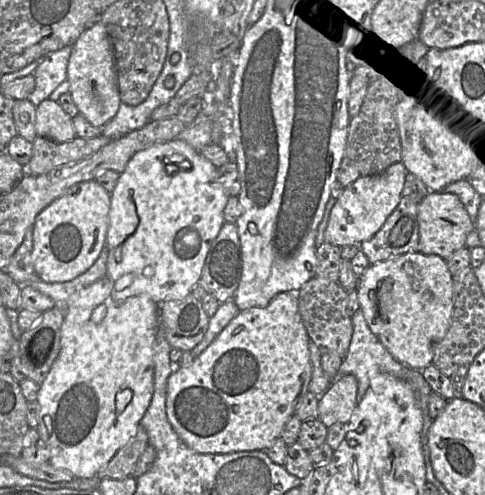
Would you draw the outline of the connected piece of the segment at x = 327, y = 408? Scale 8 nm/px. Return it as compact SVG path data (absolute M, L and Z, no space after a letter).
M352 374L336 377L330 387L319 396L318 418L326 427L335 423L348 424L357 406L358 380Z

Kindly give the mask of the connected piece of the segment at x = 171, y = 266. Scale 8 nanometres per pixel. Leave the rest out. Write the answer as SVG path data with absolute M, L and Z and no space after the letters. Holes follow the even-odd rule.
M178 138L152 145L137 152L129 160L110 197L106 265L107 276L112 281L110 296L114 301L145 294L155 303L161 304L170 300L183 300L191 294L192 288L201 278L212 242L224 224L223 211L229 196L216 182L216 172L217 168L200 151ZM172 154L183 155L191 167L169 174L164 159Z

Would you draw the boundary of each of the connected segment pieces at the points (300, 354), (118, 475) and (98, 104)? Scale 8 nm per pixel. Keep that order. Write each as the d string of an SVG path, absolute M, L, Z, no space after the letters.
M298 290L277 294L266 307L240 311L187 367L174 369L167 384L166 414L179 438L202 454L266 451L309 391L310 337L298 307Z
M142 425L135 435L120 448L111 461L98 473L98 479L123 479L131 476L132 470L149 443L149 437Z
M97 20L72 46L67 67L71 97L79 111L92 125L103 127L117 113L121 99L117 86L115 59L105 25Z

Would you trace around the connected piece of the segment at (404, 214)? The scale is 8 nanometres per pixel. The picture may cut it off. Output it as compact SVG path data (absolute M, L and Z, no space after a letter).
M402 196L398 206L389 215L381 229L369 240L360 244L370 264L397 257L408 252L419 251L418 202Z

